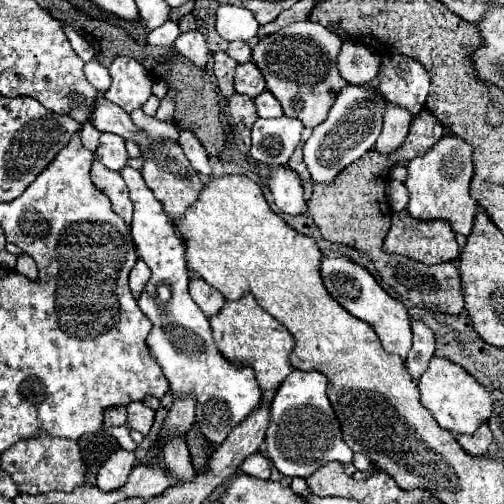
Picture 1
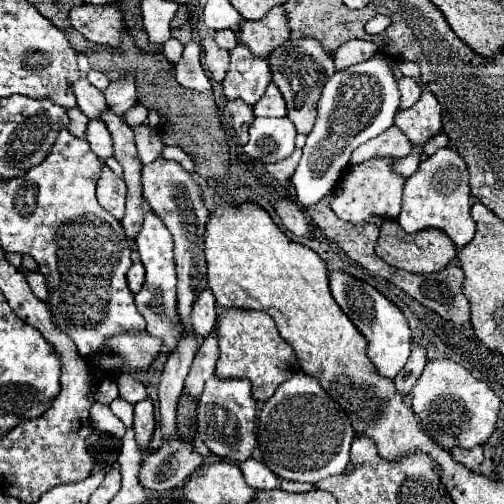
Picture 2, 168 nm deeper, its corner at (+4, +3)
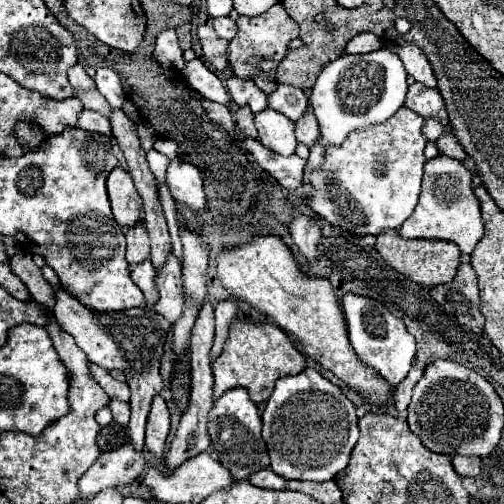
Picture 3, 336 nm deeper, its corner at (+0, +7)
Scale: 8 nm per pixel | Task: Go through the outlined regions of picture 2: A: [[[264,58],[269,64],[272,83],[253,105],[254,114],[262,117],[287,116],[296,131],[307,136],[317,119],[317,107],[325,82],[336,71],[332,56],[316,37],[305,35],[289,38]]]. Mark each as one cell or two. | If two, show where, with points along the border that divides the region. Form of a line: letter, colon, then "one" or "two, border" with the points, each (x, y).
A: two, border (273, 82), (284, 101), (287, 115)

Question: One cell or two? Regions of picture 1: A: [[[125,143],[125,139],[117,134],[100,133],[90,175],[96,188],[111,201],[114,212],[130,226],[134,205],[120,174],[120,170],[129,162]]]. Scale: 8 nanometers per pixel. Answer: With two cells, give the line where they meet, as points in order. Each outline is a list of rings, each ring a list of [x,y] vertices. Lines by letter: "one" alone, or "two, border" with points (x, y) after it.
A: two, border (96, 159), (111, 170), (119, 171)

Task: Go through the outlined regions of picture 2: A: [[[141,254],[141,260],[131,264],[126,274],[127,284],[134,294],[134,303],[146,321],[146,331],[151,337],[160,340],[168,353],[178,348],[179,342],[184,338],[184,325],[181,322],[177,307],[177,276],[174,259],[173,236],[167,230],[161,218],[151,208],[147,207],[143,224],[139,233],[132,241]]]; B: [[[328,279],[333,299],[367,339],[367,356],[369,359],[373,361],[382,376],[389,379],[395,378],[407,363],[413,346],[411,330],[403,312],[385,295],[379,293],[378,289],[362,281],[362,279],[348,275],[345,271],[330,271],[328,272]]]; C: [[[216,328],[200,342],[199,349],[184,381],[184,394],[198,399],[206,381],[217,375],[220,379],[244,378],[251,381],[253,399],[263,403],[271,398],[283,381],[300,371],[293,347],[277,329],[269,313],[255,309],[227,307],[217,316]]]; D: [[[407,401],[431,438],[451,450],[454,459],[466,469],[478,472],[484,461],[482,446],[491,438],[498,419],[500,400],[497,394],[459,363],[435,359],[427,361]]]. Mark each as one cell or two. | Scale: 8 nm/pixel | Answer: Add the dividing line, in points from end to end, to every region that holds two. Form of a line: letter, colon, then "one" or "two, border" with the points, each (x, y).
A: two, border (140, 260), (144, 267), (145, 275), (141, 287), (134, 294)
B: one
C: two, border (214, 329), (218, 348), (214, 374)
D: two, border (481, 446), (477, 444), (470, 448), (463, 448), (456, 445), (451, 450)

